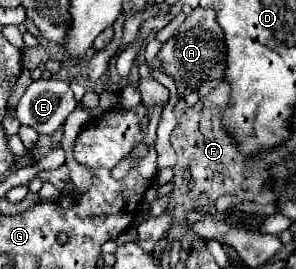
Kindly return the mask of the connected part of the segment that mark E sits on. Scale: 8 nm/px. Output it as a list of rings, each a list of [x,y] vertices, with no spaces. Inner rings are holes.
[[[34,80],[16,106],[20,124],[34,128],[38,134],[54,134],[64,120],[76,110],[78,102],[68,86],[60,80]]]

